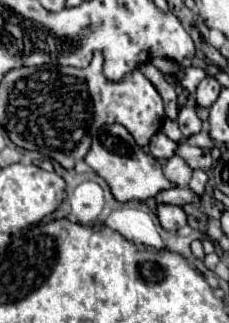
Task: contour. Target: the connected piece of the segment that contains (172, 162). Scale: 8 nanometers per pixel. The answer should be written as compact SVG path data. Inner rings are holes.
M171 157L171 159L167 161L163 173L165 173L165 177L167 177L173 185L177 185L177 187L187 187L193 169L191 169L181 157Z

